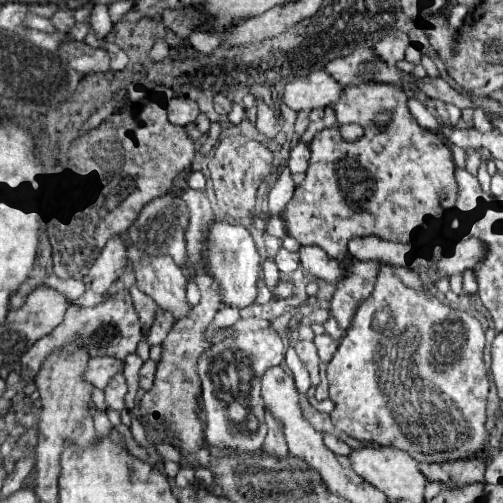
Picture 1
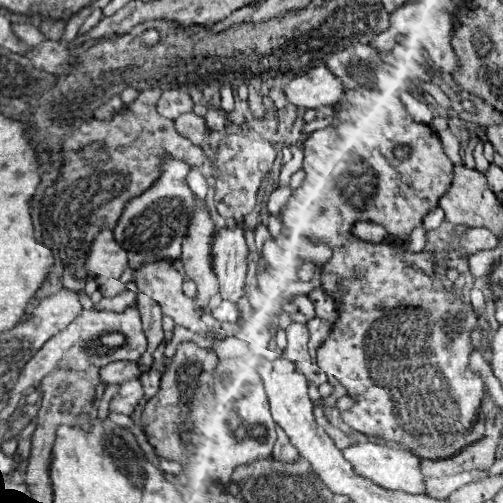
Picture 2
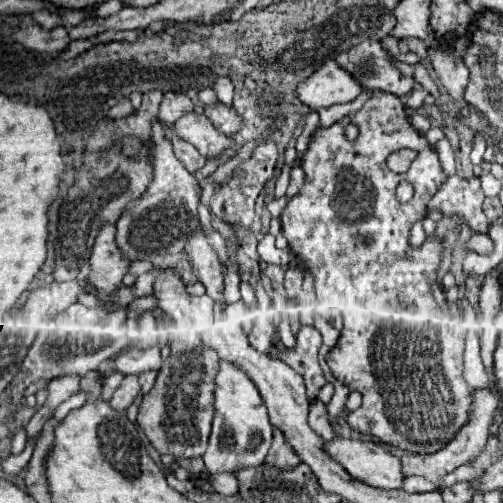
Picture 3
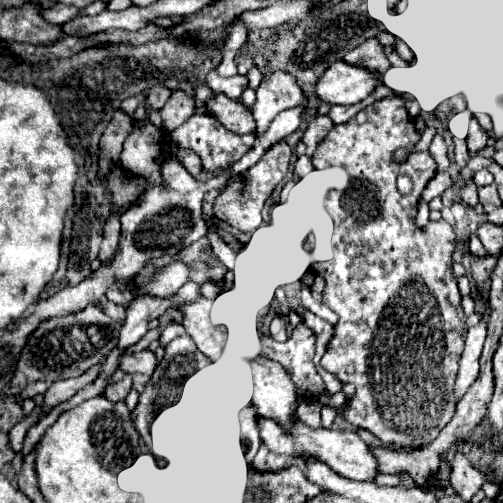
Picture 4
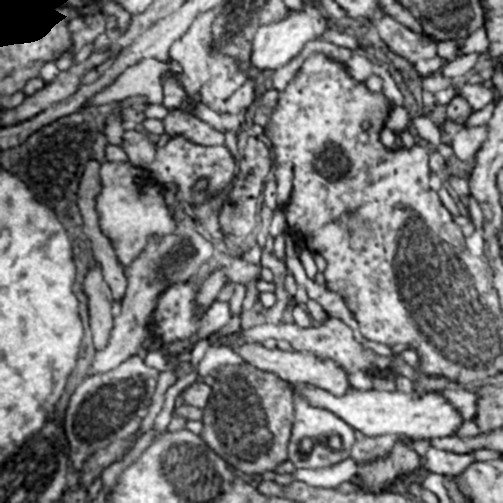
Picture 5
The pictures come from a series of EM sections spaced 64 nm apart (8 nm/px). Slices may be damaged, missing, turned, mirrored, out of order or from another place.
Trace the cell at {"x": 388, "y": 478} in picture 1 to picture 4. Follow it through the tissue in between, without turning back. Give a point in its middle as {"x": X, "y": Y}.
{"x": 343, "y": 450}

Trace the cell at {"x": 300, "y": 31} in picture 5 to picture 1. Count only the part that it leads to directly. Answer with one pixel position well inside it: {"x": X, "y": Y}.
{"x": 319, "y": 91}

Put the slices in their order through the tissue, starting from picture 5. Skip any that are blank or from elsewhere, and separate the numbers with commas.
5, 4, 3, 2, 1

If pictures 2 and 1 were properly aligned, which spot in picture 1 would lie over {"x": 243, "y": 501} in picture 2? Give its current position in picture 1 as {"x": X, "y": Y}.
{"x": 231, "y": 500}

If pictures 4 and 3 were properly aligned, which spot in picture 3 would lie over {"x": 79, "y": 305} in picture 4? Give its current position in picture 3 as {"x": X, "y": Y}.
{"x": 72, "y": 301}

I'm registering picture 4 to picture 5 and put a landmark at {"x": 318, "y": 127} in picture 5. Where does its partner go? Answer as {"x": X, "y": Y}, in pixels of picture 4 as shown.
{"x": 363, "y": 168}

